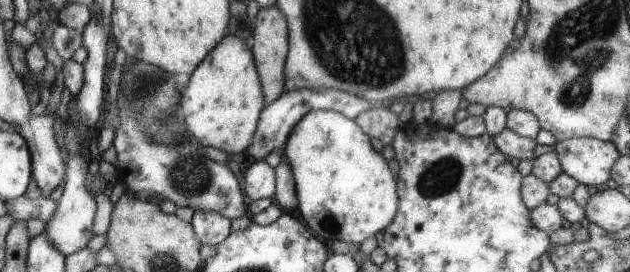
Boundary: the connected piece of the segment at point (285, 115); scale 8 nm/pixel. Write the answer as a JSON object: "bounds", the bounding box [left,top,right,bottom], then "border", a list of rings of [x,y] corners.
{"bounds":[247,88,370,161],"border":[[[302,88],[285,92],[272,104],[265,107],[261,112],[261,121],[257,125],[257,131],[253,135],[253,143],[249,145],[247,154],[254,157],[255,161],[264,161],[272,151],[282,149],[287,142],[288,136],[292,133],[294,126],[310,110],[334,110],[338,113],[345,114],[347,118],[354,120],[362,112],[370,107],[370,103],[364,98],[354,94],[328,88]]]}

